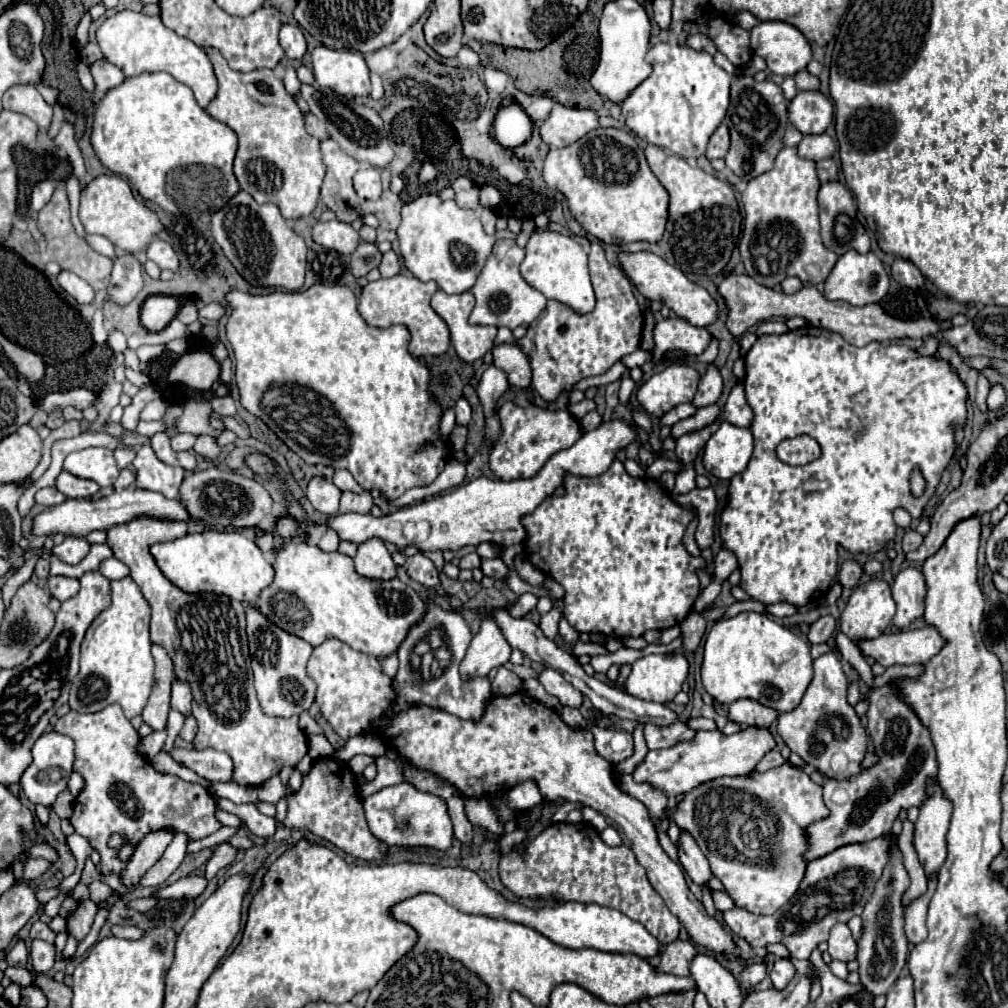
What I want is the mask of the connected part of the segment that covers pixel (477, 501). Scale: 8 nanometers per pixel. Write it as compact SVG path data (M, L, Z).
M621 419L601 423L597 429L587 431L571 449L555 453L543 469L531 479L501 481L479 477L467 485L457 487L455 491L441 495L431 501L421 501L411 507L403 507L391 515L373 517L371 513L345 513L327 519L327 527L333 529L341 541L351 541L361 545L367 539L383 539L397 549L415 545L419 551L457 551L465 545L479 545L483 541L493 541L499 545L523 543L525 529L521 527L521 517L533 513L533 509L549 497L561 483L565 473L579 477L599 477L605 473L615 459L617 451L637 441L637 431Z

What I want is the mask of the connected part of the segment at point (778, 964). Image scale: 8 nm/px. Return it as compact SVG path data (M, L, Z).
M777 959L769 975L771 975L773 985L775 985L777 989L783 989L783 987L793 979L795 967L793 967L793 963L791 963L789 959Z

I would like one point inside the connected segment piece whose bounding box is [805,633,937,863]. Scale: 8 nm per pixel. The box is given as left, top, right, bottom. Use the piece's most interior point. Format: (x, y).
(862, 808)

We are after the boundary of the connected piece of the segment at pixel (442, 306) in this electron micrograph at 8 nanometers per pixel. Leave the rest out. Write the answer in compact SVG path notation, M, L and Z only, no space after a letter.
M437 291L431 299L431 307L451 331L451 343L461 361L473 363L481 359L487 351L495 347L497 327L479 327L469 323L469 313L475 305L475 297L465 291L459 295L449 295Z

